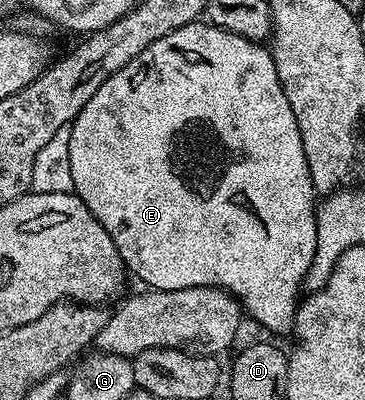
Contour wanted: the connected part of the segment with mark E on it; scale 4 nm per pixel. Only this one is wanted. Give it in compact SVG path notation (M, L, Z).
M205 20L189 22L184 28L176 28L176 32L168 32L168 36L164 36L148 48L144 48L144 52L140 52L140 56L128 60L128 64L124 64L124 68L120 68L120 72L108 76L108 80L104 80L104 84L100 84L100 88L96 88L96 96L92 96L92 100L88 100L88 104L84 104L84 108L68 127L70 131L68 164L72 164L73 193L77 194L80 200L84 200L88 212L92 212L92 216L96 216L96 220L100 220L100 224L104 224L104 232L108 232L108 236L112 236L112 240L120 252L123 267L133 277L135 274L143 282L141 284L143 287L151 290L179 290L180 288L196 288L197 286L219 286L220 289L234 295L241 302L243 311L249 317L251 314L264 329L271 330L274 334L289 335L294 329L294 316L296 303L300 298L298 290L300 291L302 286L302 277L308 272L308 264L312 264L312 256L316 256L316 220L318 219L316 201L314 202L316 191L312 184L312 172L308 172L308 160L304 156L304 140L300 140L300 128L296 124L296 116L292 116L292 104L288 104L288 96L284 96L284 88L280 84L280 76L276 72L274 55L267 47L266 50L264 47L265 45L249 42L244 36L236 36L232 32L221 30L219 26L212 26Z

